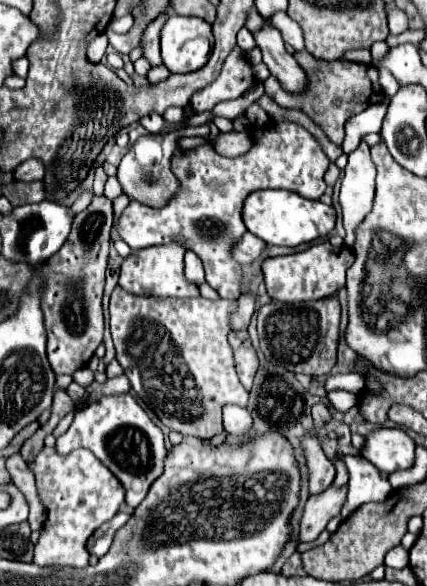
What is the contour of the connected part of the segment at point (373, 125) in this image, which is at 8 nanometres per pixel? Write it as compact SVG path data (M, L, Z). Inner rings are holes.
M387 101L377 103L373 107L367 107L365 111L353 115L345 123L345 141L343 141L343 151L351 153L357 149L359 141L363 135L369 133L379 133L381 131L381 121L387 113Z

